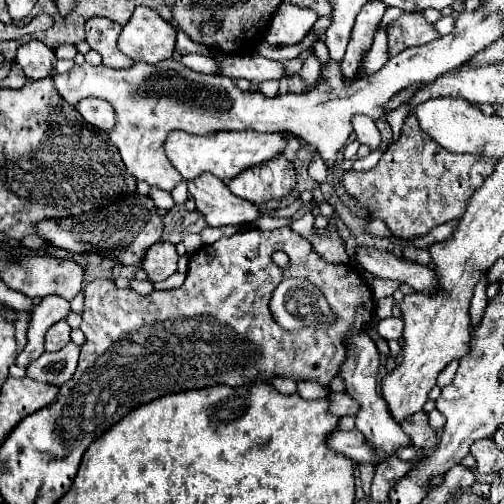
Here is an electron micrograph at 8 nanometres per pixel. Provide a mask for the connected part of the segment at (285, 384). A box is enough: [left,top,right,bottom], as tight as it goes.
[272,375,296,393]

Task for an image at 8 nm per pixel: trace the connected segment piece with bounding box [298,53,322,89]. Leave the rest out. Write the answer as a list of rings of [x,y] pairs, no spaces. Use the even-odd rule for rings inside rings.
[[[312,53],[306,61],[304,61],[304,67],[300,69],[300,73],[298,73],[298,77],[304,81],[304,85],[306,85],[306,89],[312,89],[314,85],[316,85],[316,81],[318,81],[318,77],[320,77],[320,71],[322,71],[322,65],[318,63],[318,59],[316,59],[316,55]]]

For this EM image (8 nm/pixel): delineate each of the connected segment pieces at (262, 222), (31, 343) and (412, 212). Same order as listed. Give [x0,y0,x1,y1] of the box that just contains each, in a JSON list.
[[254,215,292,231],[16,295,70,367],[342,115,498,239]]

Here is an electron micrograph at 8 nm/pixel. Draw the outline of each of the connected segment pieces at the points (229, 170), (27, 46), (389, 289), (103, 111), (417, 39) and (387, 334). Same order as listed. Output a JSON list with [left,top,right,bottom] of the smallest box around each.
[[164,131,286,183],[16,41,54,79],[370,279,400,299],[76,97,116,131],[388,13,438,55],[378,317,404,341]]

